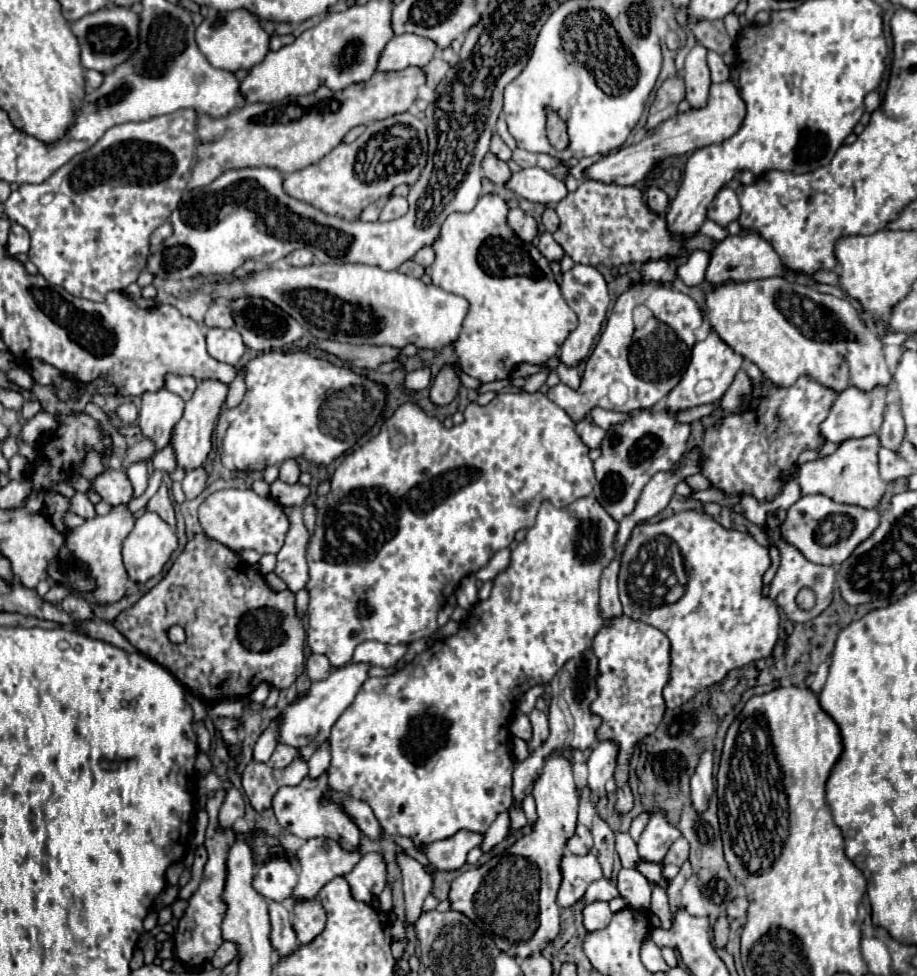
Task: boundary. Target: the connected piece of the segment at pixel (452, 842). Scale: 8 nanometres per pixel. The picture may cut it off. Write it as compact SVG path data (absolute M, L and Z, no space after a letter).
M459 831L455 837L449 837L447 841L435 841L429 847L423 849L427 859L431 861L433 867L441 871L451 871L451 869L461 869L465 865L467 853L481 843L483 835L479 833L467 833Z

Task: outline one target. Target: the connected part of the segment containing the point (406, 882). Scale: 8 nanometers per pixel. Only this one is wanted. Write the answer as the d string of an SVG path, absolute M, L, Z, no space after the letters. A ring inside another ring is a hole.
M403 851L397 853L397 863L399 863L401 875L403 875L403 891L405 891L405 903L407 903L407 921L405 923L415 923L415 919L421 913L421 905L423 905L425 897L431 893L433 879L419 861L415 861L413 857L409 857Z

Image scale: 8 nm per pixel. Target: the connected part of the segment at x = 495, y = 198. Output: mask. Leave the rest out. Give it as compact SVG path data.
M495 193L481 195L469 213L449 215L433 243L435 261L425 269L433 285L465 297L471 305L463 333L453 347L461 369L481 383L507 379L519 363L545 363L559 353L563 341L577 327L577 317L563 299L551 267L537 247L527 247L531 251L531 273L523 273L523 277L487 277L479 267L477 251L483 237L507 237L507 241L515 241L507 215L507 203Z

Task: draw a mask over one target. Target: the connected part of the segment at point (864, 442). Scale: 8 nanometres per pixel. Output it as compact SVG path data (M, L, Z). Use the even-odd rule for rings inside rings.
M875 437L843 441L833 455L801 465L799 485L801 485L803 495L821 493L821 495L831 497L833 501L847 503L847 505L859 505L865 509L879 507L879 501L885 493L887 483L879 475L877 453L879 453L879 443Z

